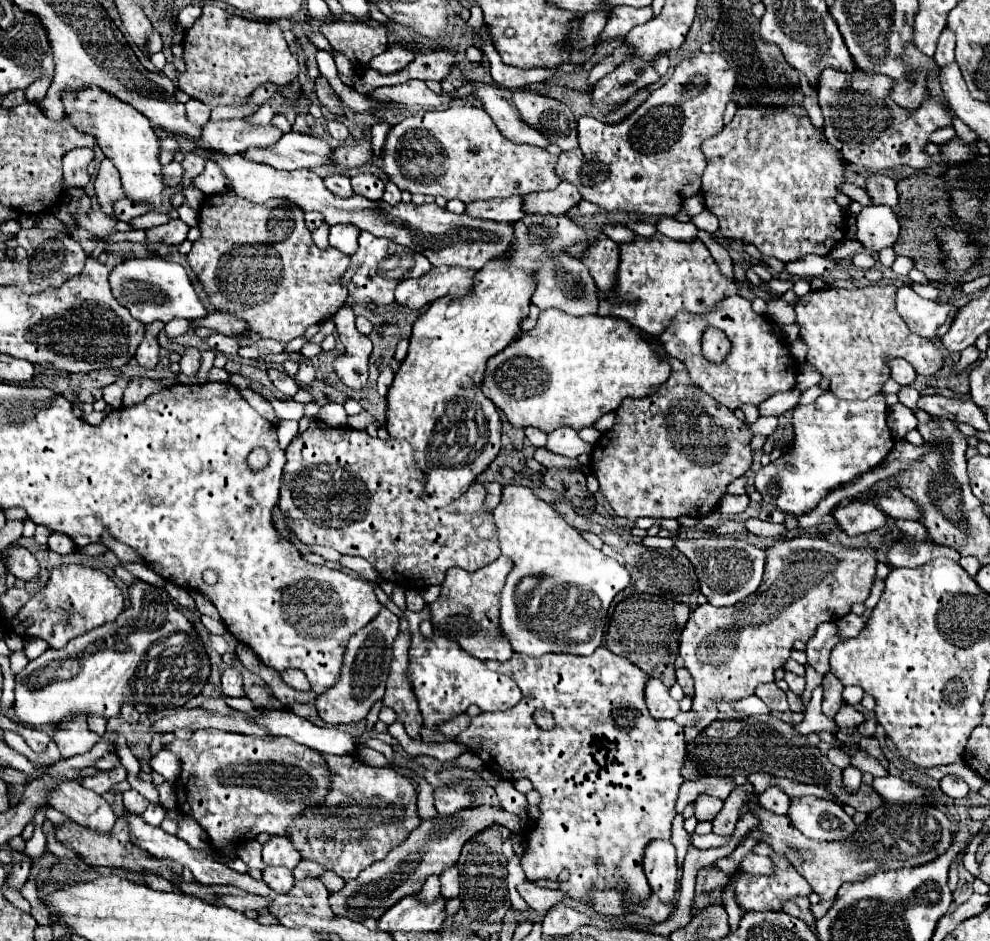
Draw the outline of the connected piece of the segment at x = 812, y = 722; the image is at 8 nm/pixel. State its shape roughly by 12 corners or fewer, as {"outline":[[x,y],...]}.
{"outline":[[823,687],[812,692],[804,721],[795,726],[801,735],[838,732],[839,727],[823,714]]}

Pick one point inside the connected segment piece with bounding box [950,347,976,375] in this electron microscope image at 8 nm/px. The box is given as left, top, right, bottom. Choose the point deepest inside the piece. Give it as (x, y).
(968, 357)

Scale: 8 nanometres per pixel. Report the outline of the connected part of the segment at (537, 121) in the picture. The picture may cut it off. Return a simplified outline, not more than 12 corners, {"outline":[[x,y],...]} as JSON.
{"outline":[[516,91],[526,125],[562,151],[578,147],[576,117],[564,103]]}

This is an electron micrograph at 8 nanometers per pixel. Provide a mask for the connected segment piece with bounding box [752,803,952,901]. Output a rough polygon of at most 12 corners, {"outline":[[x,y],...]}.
{"outline":[[884,803],[846,841],[804,837],[760,805],[764,841],[822,901],[846,881],[944,855],[952,821]]}

